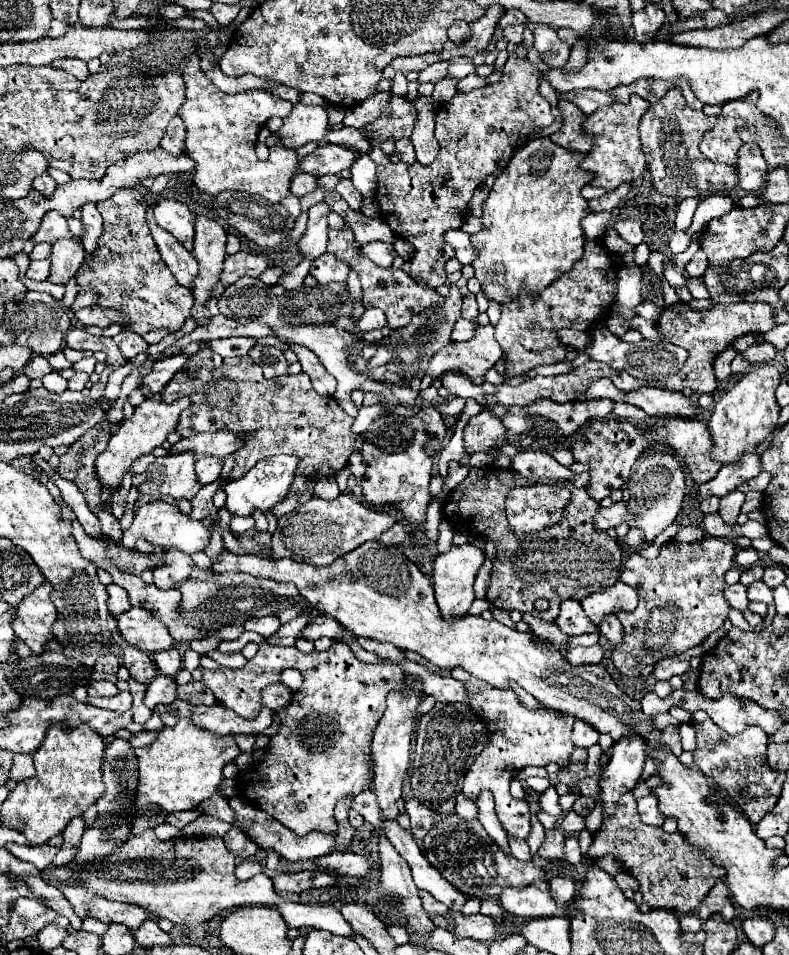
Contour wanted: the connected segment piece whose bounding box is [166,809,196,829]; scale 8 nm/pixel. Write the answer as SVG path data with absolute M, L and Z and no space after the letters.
M194 809L192 811L178 811L178 813L172 813L170 817L166 817L166 823L172 823L176 825L178 829L186 827L190 821L194 821L196 815L194 815Z

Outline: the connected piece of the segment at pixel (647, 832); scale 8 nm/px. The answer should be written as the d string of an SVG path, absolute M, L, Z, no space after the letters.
M624 793L616 805L614 817L608 817L600 831L594 833L594 843L588 849L590 857L614 855L626 873L640 881L642 897L652 909L668 909L678 917L692 913L718 879L726 875L726 869L714 865L708 857L698 853L686 843L680 833L664 833L660 827L650 827L640 821L636 811L636 799L632 793Z

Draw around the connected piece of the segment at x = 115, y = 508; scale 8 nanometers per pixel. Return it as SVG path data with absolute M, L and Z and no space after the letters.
M126 473L126 475L124 475L124 479L122 479L122 487L120 487L120 489L116 489L116 491L112 493L112 499L110 499L110 503L112 503L112 513L114 513L118 519L122 519L122 513L124 513L126 495L128 495L130 485L132 485L130 481L132 481L132 473Z

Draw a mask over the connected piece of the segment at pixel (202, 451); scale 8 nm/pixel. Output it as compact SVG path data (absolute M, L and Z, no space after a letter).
M228 429L216 431L216 433L200 433L188 439L180 439L176 445L172 445L170 453L186 453L192 451L196 459L206 457L206 455L216 455L216 457L226 457L244 445L242 435L236 435Z

